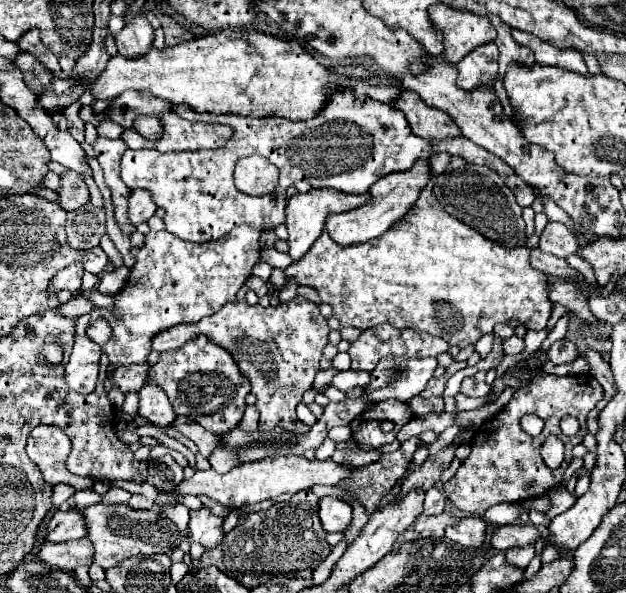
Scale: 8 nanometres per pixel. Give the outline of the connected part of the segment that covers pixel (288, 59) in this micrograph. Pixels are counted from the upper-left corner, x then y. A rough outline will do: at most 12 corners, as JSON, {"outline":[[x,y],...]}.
{"outline":[[225,29],[111,57],[97,99],[151,91],[197,113],[305,121],[331,91],[401,83],[331,73],[297,41]]}

